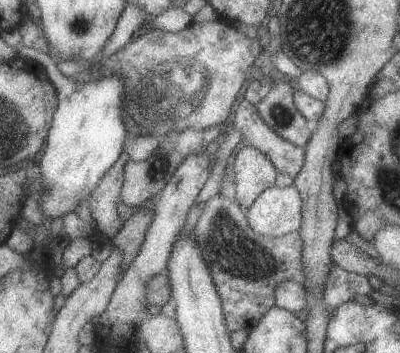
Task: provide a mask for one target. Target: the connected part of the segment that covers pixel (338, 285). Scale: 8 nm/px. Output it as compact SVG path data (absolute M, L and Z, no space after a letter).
M332 264L323 285L322 299L328 307L337 308L352 300L354 295L369 295L372 290L368 277Z

